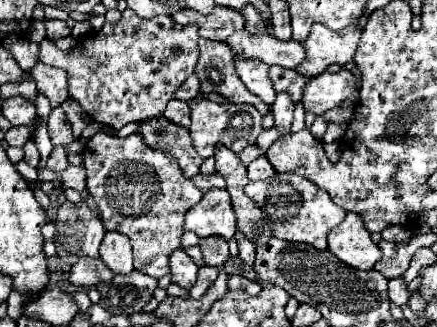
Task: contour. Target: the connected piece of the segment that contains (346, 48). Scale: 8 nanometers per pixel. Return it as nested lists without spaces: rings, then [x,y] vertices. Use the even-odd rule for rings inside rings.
[[[314,24],[308,40],[304,42],[306,60],[296,68],[306,76],[316,76],[330,64],[346,66],[352,62],[362,30],[348,26],[346,30],[330,30],[322,24]]]

